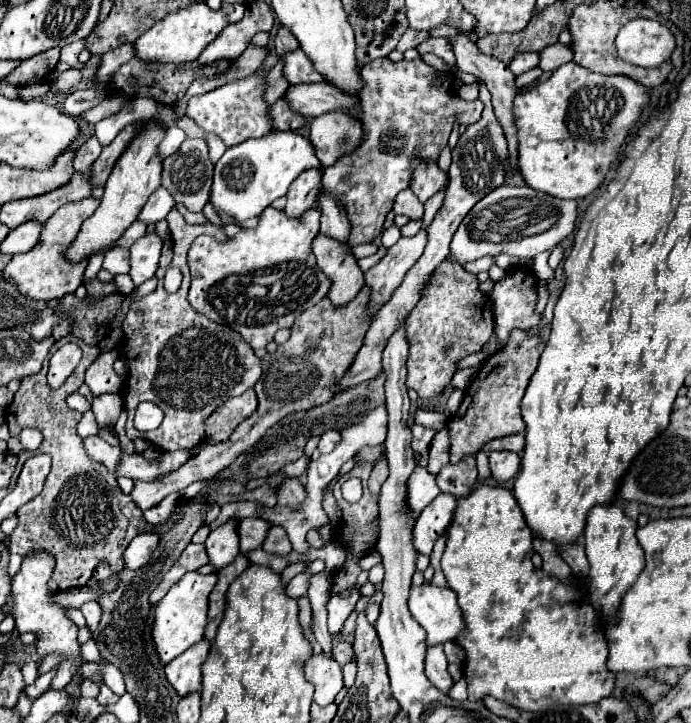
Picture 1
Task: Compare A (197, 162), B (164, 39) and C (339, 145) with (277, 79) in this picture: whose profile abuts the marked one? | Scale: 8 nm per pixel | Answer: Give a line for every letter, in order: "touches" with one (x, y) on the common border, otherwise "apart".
A: apart
B: apart
C: apart

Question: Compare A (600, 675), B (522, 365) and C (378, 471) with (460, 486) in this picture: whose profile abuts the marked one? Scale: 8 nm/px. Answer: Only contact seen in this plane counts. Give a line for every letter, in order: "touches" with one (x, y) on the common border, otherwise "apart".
A: touches (469, 494)
B: touches (462, 459)
C: apart

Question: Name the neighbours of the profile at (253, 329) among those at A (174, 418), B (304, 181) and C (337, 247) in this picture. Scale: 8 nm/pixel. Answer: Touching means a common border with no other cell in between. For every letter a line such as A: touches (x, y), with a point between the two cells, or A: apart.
A: touches (189, 288)
B: touches (297, 216)
C: touches (319, 267)

